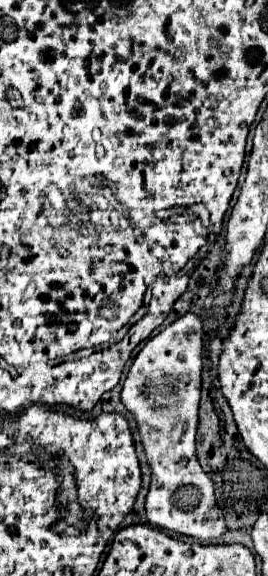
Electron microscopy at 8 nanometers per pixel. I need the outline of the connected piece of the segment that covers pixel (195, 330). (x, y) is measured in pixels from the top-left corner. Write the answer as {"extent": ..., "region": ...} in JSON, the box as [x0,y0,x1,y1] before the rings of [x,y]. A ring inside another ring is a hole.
{"extent":[120,315,226,541],"region":[[[184,315],[148,339],[126,375],[120,399],[136,419],[152,471],[150,491],[144,503],[148,523],[210,541],[226,533],[226,523],[214,499],[212,479],[196,459],[194,443],[201,397],[203,335],[200,317]]]}

